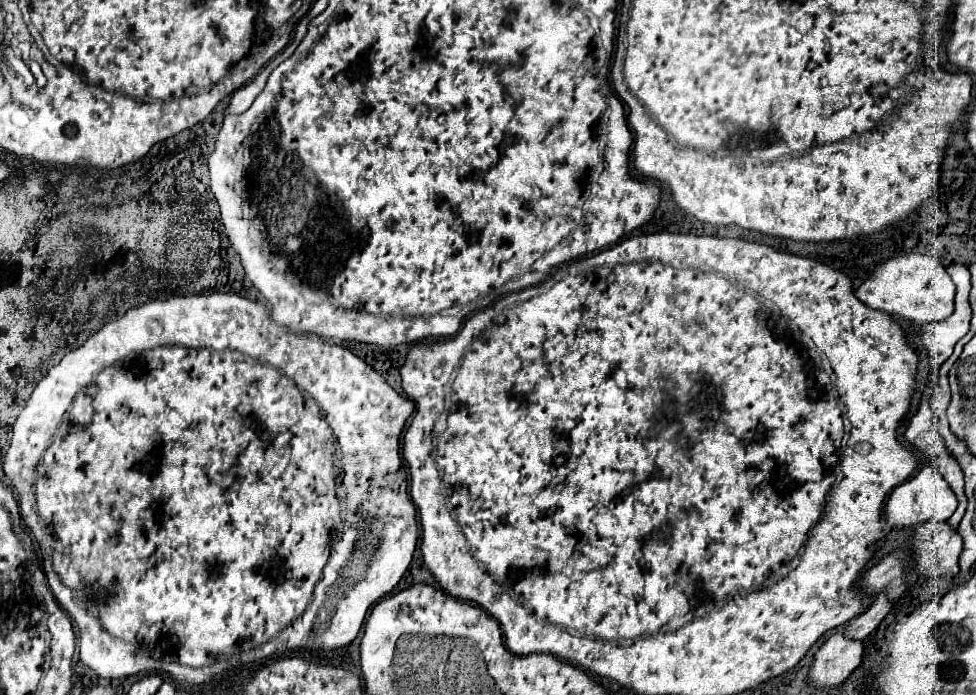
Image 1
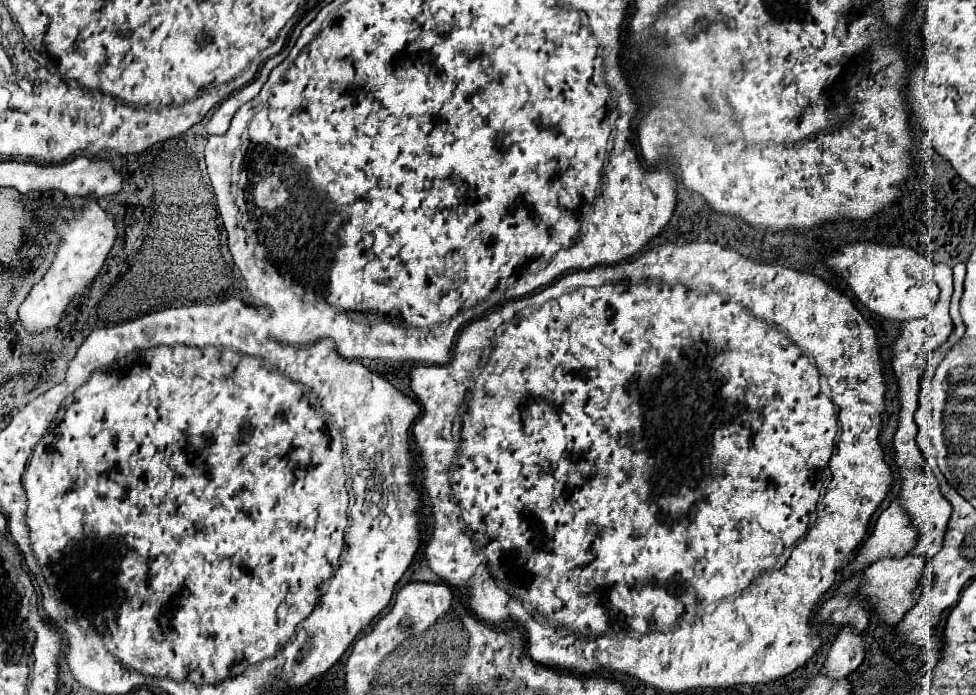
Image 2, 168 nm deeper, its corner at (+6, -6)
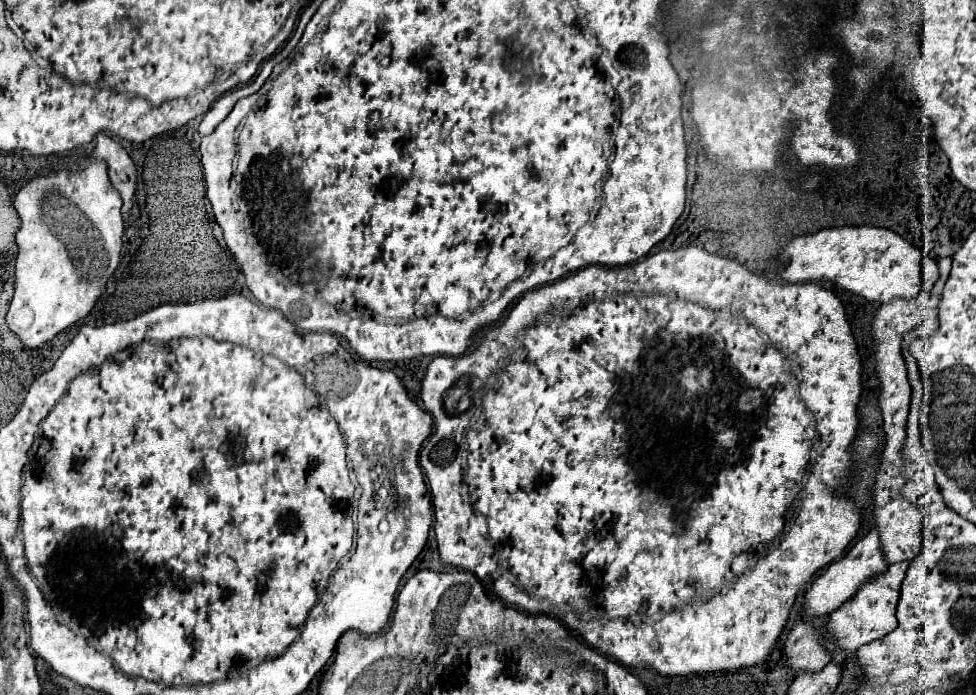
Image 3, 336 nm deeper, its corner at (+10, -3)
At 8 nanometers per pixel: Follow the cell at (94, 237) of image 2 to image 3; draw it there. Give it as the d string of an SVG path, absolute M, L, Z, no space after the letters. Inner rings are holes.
M73 158L65 168L35 176L29 180L13 200L17 214L21 216L21 228L17 232L19 254L15 260L15 294L7 312L7 328L19 336L19 340L35 350L45 342L53 340L61 330L87 318L95 302L103 296L107 280L119 268L119 252L123 246L123 218L121 218L121 196L113 188L107 176L107 164L99 158Z

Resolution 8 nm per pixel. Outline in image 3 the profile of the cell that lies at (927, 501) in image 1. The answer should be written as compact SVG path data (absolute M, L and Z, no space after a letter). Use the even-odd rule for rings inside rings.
M871 530L867 536L863 536L841 560L829 564L821 576L815 578L815 582L805 590L805 602L803 608L809 616L827 616L841 608L847 600L851 600L857 590L875 576L883 574L887 570L887 564L883 560L883 552L879 552L879 534Z

